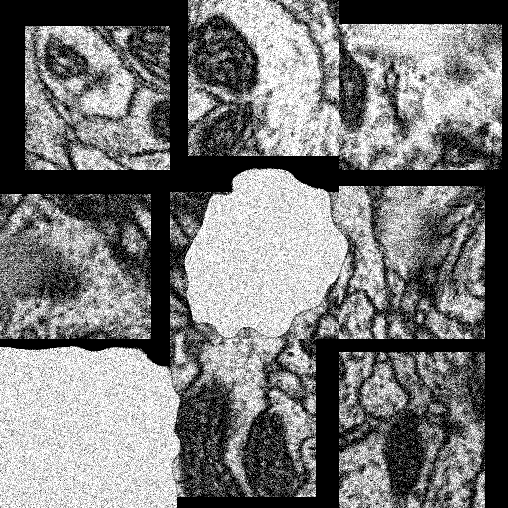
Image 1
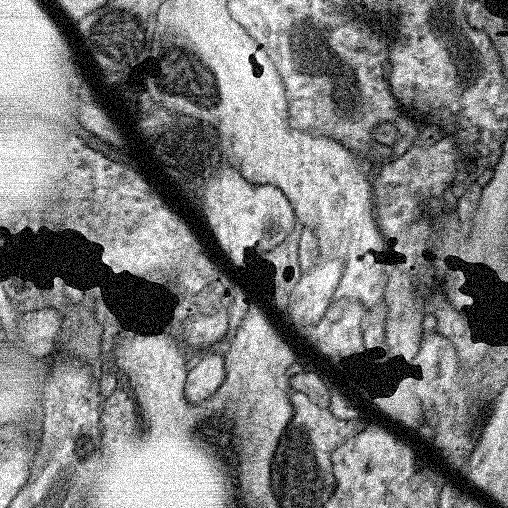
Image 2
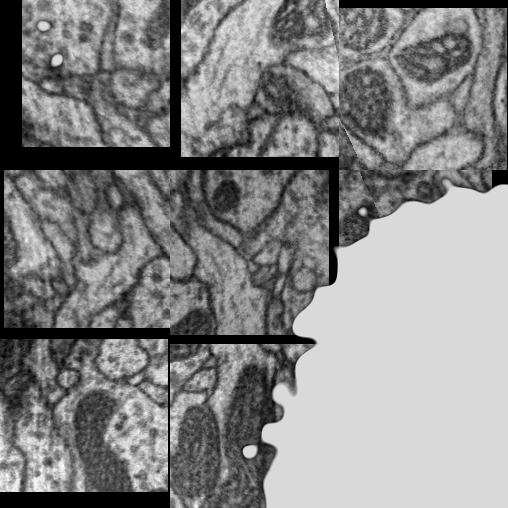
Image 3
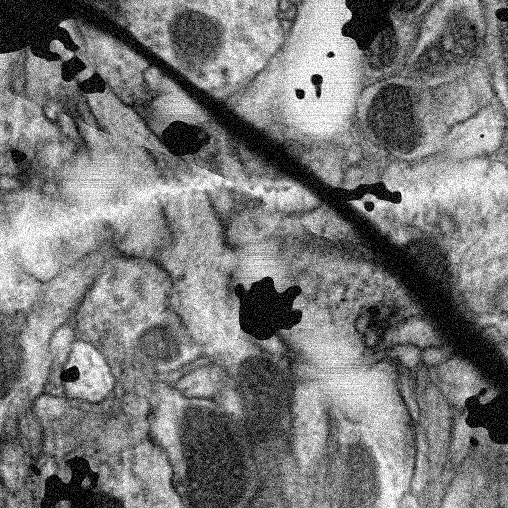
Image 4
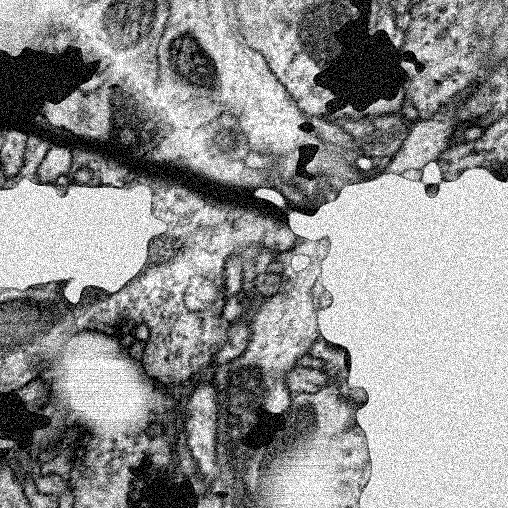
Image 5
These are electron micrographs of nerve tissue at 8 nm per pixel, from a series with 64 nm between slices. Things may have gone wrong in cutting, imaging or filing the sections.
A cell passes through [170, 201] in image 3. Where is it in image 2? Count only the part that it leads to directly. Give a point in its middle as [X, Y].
[308, 256]

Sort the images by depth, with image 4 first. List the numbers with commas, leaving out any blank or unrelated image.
4, 5, 3, 1, 2

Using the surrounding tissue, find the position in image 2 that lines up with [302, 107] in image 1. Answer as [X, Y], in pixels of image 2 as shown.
[273, 130]

